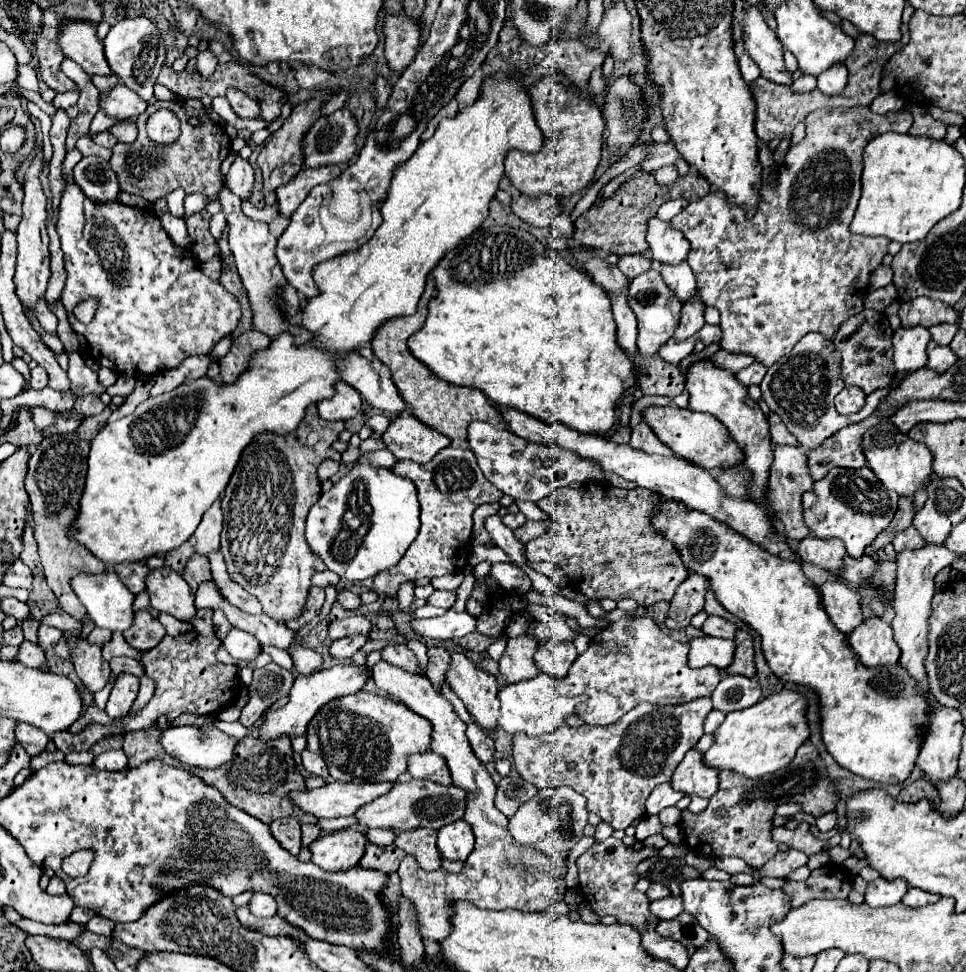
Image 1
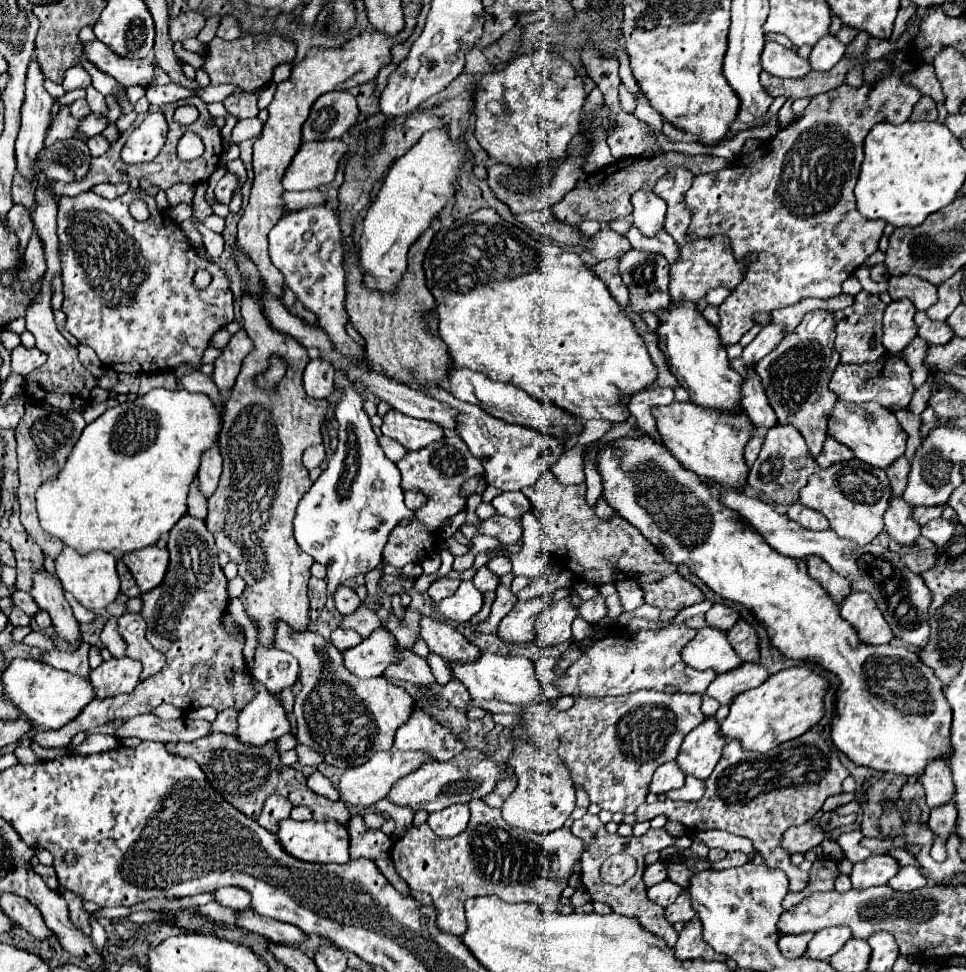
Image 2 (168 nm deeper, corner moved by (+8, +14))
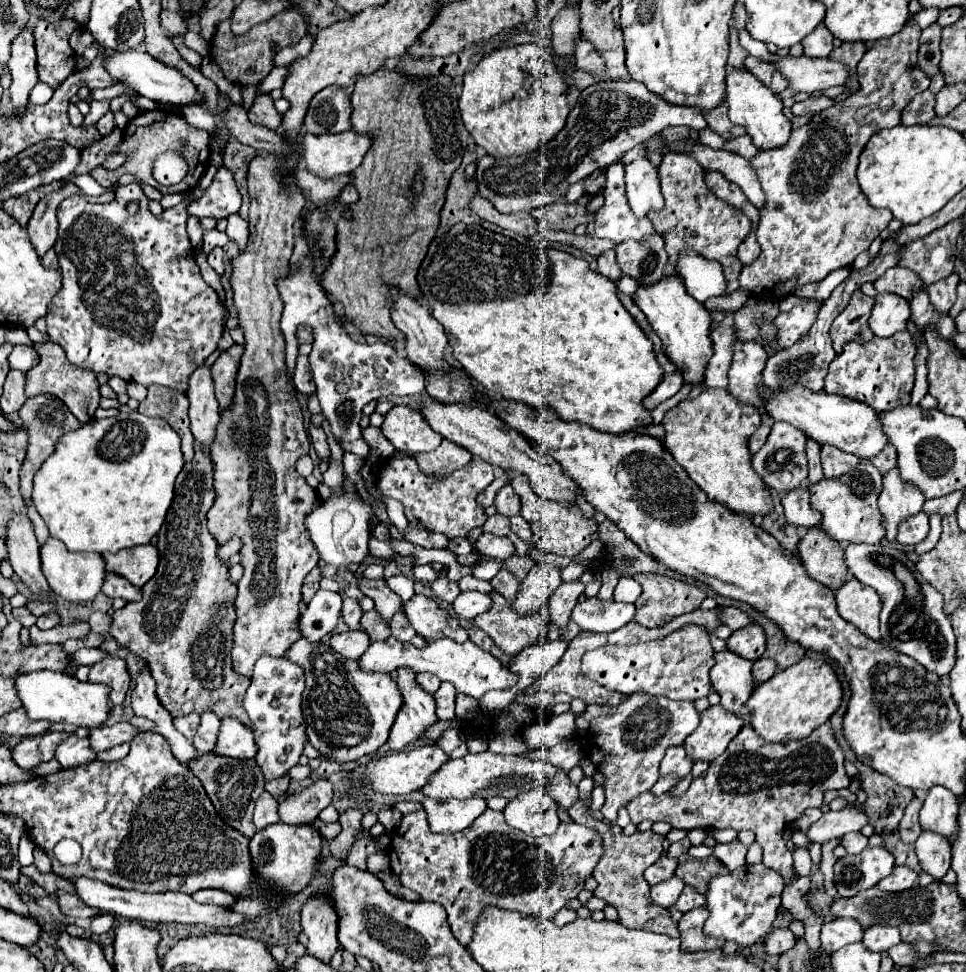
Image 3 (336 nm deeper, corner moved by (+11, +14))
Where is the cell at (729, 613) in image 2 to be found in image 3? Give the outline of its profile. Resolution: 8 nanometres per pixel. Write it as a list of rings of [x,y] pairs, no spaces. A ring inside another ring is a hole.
[[[724,608],[722,624],[728,626],[730,630],[740,630],[740,628],[752,624],[752,620],[748,618],[746,612],[742,612],[742,610],[738,610],[738,608]]]

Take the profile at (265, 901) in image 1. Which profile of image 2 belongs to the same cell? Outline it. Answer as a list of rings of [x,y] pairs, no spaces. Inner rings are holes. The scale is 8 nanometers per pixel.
[[[225,886],[225,888],[219,888],[215,892],[215,900],[223,906],[229,906],[229,908],[235,908],[235,910],[243,910],[243,908],[249,908],[251,906],[251,894],[239,886]]]

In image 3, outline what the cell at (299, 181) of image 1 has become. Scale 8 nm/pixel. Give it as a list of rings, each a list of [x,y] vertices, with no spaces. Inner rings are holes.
[[[356,130],[322,136],[306,134],[302,140],[304,164],[308,166],[308,170],[320,174],[322,178],[346,174],[360,166],[372,142],[372,136],[358,134]]]

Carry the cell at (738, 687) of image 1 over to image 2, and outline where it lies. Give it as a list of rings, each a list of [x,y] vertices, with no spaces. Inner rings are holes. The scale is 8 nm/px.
[[[743,664],[725,674],[717,674],[705,694],[715,698],[719,704],[731,704],[737,694],[761,686],[767,676],[767,670],[763,670],[759,664]]]

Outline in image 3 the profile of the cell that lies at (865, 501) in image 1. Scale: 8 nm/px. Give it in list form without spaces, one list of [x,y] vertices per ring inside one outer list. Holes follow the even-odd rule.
[[[860,460],[860,464],[848,474],[836,480],[820,480],[818,484],[810,484],[810,500],[816,510],[822,512],[822,528],[838,542],[854,542],[854,544],[878,544],[886,530],[882,526],[882,514],[876,506],[880,490],[882,490],[882,474],[870,464],[870,460]]]

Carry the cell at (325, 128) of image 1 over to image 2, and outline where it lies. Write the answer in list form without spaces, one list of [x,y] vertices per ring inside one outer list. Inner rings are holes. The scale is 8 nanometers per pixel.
[[[327,92],[317,102],[311,106],[311,114],[303,124],[303,142],[313,142],[313,140],[337,140],[343,138],[345,132],[357,122],[359,110],[357,102],[349,92]]]

